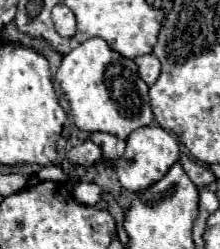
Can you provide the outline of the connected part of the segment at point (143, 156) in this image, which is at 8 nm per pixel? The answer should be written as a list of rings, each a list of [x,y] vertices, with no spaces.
[[[157,125],[141,127],[127,137],[127,149],[125,149],[123,157],[113,161],[113,169],[119,177],[119,183],[127,191],[139,193],[139,191],[145,191],[147,187],[151,187],[151,183],[159,181],[169,171],[169,167],[179,159],[179,155],[181,155],[179,143],[173,137],[173,133],[169,133],[169,131],[165,131],[163,127],[157,127]]]

